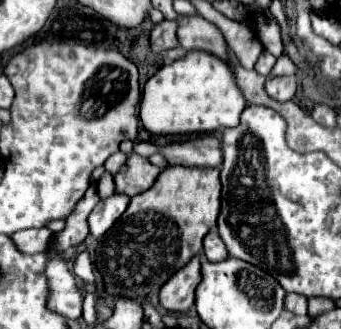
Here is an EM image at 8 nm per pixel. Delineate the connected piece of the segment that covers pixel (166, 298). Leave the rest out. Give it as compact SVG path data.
M195 255L193 263L187 263L177 271L177 275L169 277L169 283L159 291L159 303L167 311L185 313L191 309L195 301L195 289L201 283L201 257Z

